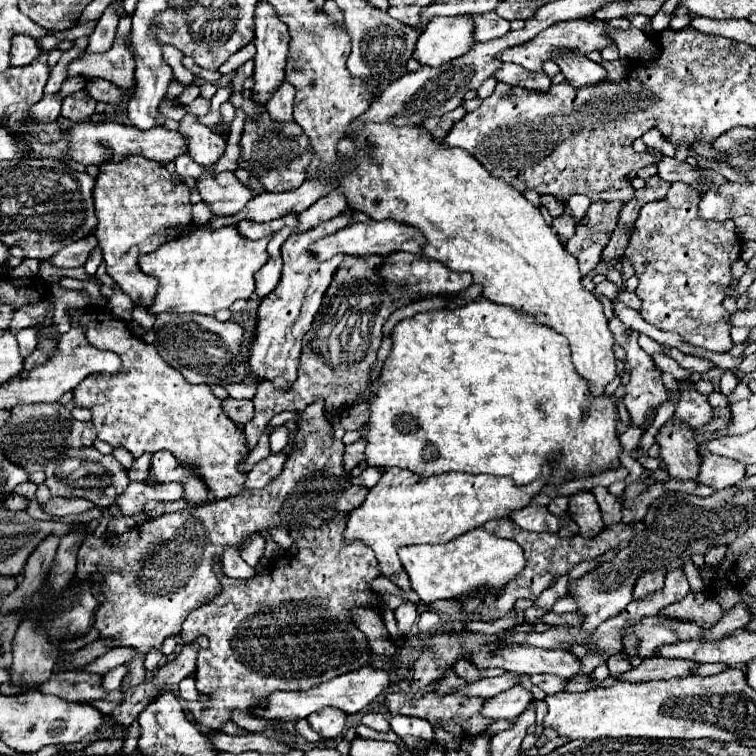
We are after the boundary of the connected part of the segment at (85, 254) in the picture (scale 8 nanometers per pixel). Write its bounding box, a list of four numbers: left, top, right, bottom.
[50,236,98,268]

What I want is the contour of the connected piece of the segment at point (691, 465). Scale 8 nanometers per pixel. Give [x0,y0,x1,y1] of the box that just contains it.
[656,420,700,480]

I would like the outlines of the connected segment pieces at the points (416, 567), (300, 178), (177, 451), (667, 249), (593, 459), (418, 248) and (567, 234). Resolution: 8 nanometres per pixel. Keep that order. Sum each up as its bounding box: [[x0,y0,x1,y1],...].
[[398,528,526,604],[230,60,312,192],[66,308,248,498],[626,182,742,352],[362,300,620,486],[312,220,424,260],[552,214,580,244]]

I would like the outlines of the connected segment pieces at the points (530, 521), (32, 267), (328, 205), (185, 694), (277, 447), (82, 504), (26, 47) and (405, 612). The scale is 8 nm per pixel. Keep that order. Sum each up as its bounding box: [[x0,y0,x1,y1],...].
[[510,506,570,532],[10,258,40,278],[290,190,346,234],[180,678,210,703],[270,426,290,454],[40,498,94,518],[10,34,40,66],[394,600,418,632]]

